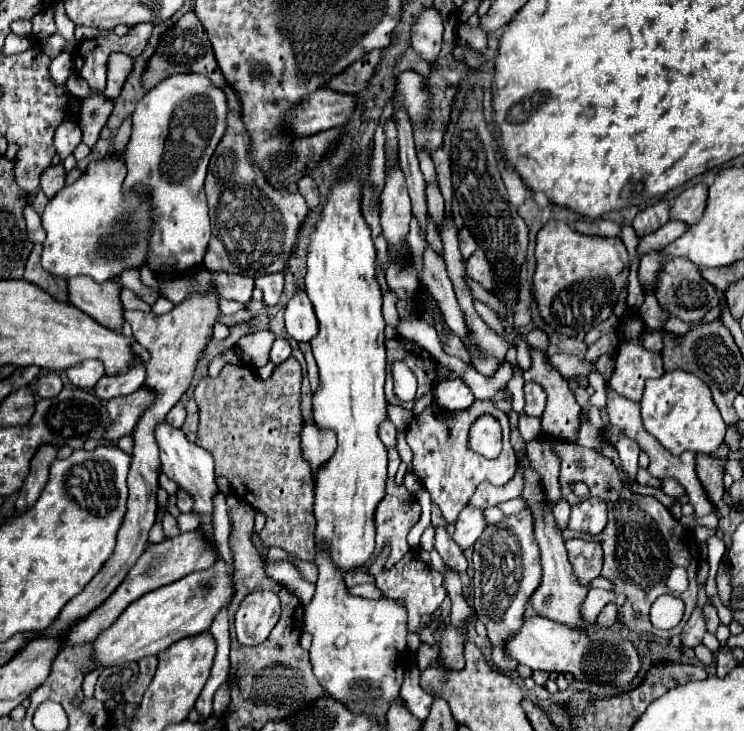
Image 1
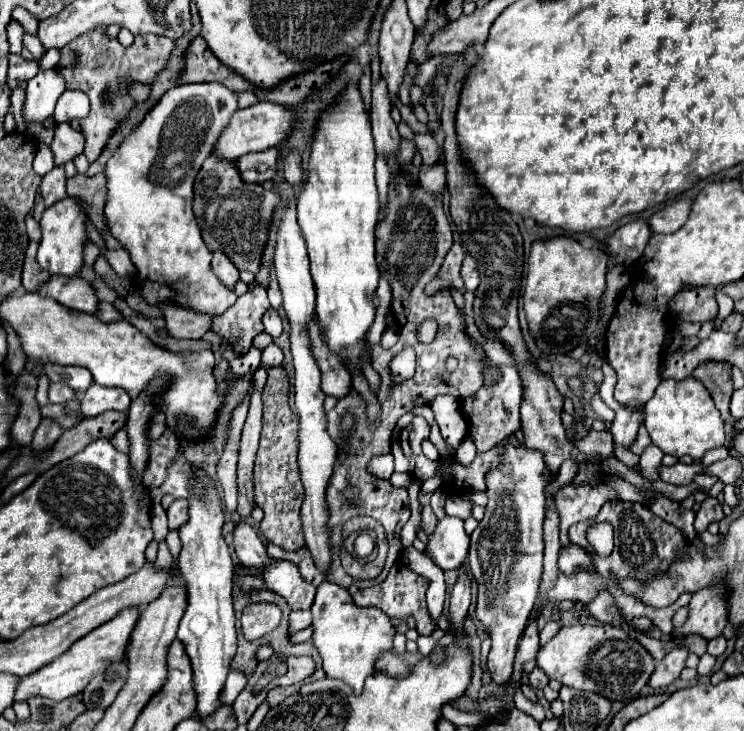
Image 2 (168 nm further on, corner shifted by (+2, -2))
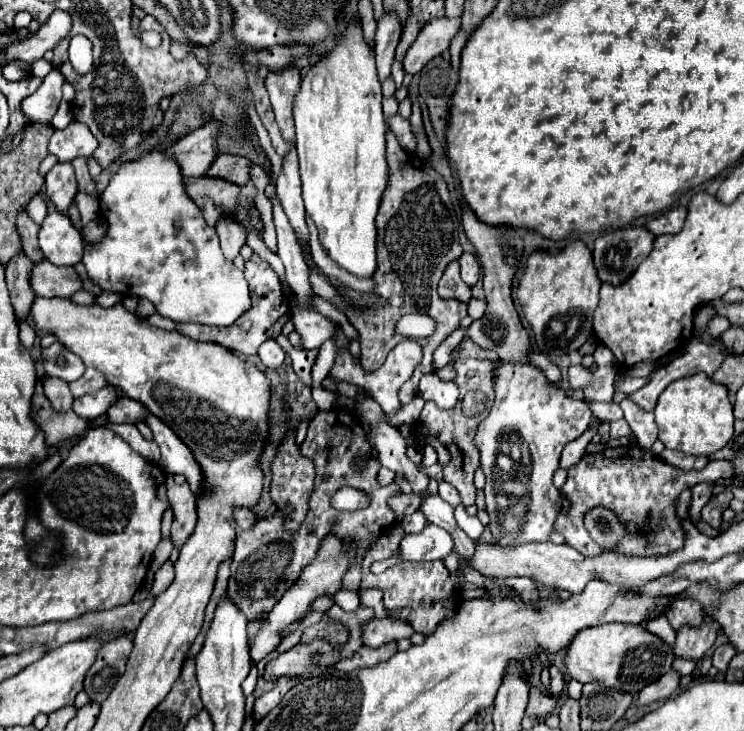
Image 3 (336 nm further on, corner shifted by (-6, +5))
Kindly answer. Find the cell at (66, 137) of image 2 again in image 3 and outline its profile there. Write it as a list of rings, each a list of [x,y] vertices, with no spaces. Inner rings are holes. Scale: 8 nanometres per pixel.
[[[72,121],[66,129],[54,131],[48,153],[56,155],[60,163],[72,161],[76,157],[90,157],[96,151],[96,137],[90,133],[88,125],[80,121]]]

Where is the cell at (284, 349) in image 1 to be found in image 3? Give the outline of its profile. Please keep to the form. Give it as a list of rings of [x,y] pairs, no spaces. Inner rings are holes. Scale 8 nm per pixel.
[[[274,339],[264,341],[264,345],[260,345],[260,349],[258,349],[258,355],[260,355],[262,363],[264,363],[266,367],[270,367],[270,369],[276,369],[278,365],[282,365],[282,361],[284,361],[284,357],[286,357],[284,349],[282,349]]]

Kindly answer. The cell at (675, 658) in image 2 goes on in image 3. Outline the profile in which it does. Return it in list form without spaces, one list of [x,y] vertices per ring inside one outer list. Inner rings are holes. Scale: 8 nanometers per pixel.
[[[674,669],[664,673],[660,679],[656,679],[654,683],[646,685],[642,691],[640,691],[640,697],[638,697],[638,703],[636,705],[650,705],[658,699],[666,699],[670,697],[680,685],[680,673],[676,673]]]

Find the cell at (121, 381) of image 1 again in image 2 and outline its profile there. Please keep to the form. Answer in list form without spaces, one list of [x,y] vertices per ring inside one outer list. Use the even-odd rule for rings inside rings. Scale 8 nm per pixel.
[[[92,384],[82,396],[80,396],[80,412],[84,412],[86,418],[98,416],[108,410],[124,412],[130,406],[130,396],[120,388],[100,388],[98,384]]]

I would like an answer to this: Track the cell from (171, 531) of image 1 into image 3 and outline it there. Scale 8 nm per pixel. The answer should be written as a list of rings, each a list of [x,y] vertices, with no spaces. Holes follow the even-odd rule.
[[[168,559],[158,571],[156,571],[156,577],[154,577],[154,583],[152,583],[152,593],[154,595],[160,595],[168,583],[172,583],[172,577],[174,577],[174,565],[172,561]]]

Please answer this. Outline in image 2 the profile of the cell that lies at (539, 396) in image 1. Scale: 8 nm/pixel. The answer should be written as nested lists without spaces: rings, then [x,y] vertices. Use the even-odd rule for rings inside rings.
[[[496,366],[496,368],[500,368],[500,380],[494,386],[488,386],[488,388],[482,386],[480,392],[476,392],[476,396],[470,396],[468,400],[462,402],[462,416],[464,416],[466,424],[468,424],[468,436],[472,438],[474,446],[476,446],[476,452],[486,452],[494,444],[502,442],[508,434],[520,430],[520,400],[522,400],[520,376],[512,366]]]

